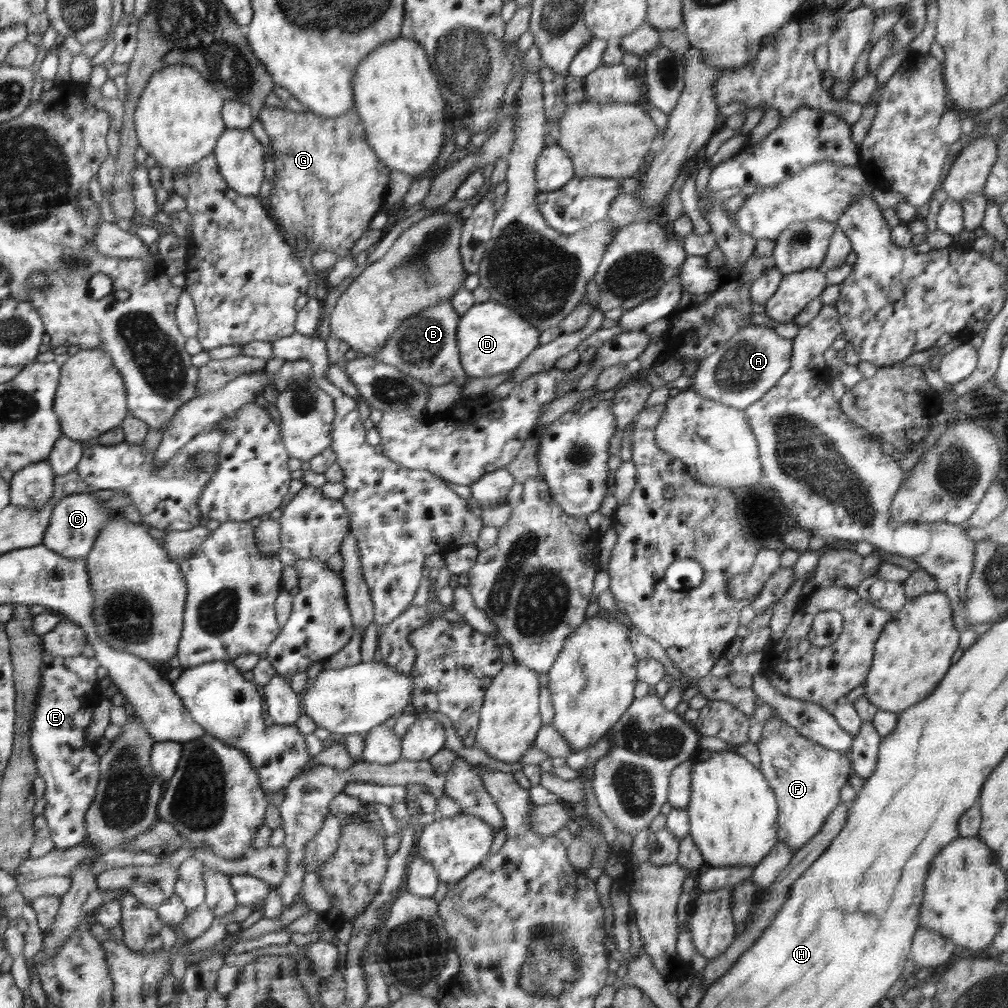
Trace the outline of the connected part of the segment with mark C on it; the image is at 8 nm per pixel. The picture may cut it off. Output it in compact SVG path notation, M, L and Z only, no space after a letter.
M93 492L70 495L58 501L53 507L53 516L49 522L49 528L45 532L45 538L41 542L46 548L61 553L69 558L85 558L90 552L96 537L103 529L105 522L120 515L120 511L114 512L104 508L104 503L94 497Z

